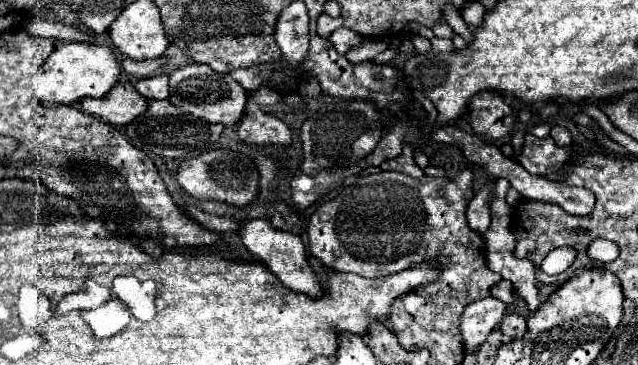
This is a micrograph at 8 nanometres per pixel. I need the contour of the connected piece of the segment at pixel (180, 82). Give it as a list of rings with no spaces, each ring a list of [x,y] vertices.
[[[188,64],[170,74],[170,98],[174,106],[194,114],[196,118],[204,118],[212,124],[220,122],[224,126],[234,126],[240,122],[244,114],[244,106],[248,100],[248,90],[242,88],[230,74],[214,72],[208,64]]]

